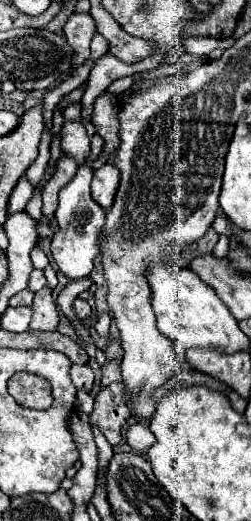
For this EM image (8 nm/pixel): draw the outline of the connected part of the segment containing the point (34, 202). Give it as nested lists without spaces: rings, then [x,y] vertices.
[[[37,193],[37,195],[31,197],[31,201],[25,207],[25,213],[31,215],[33,219],[39,219],[41,217],[41,193]]]

